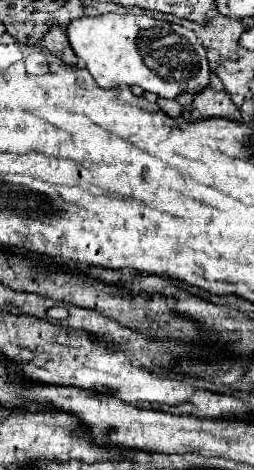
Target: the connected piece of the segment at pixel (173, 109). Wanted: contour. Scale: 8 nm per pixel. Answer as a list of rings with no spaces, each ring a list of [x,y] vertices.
[[[157,99],[157,105],[159,105],[161,111],[167,113],[169,117],[179,117],[181,111],[183,111],[177,101],[169,101],[169,99]]]

